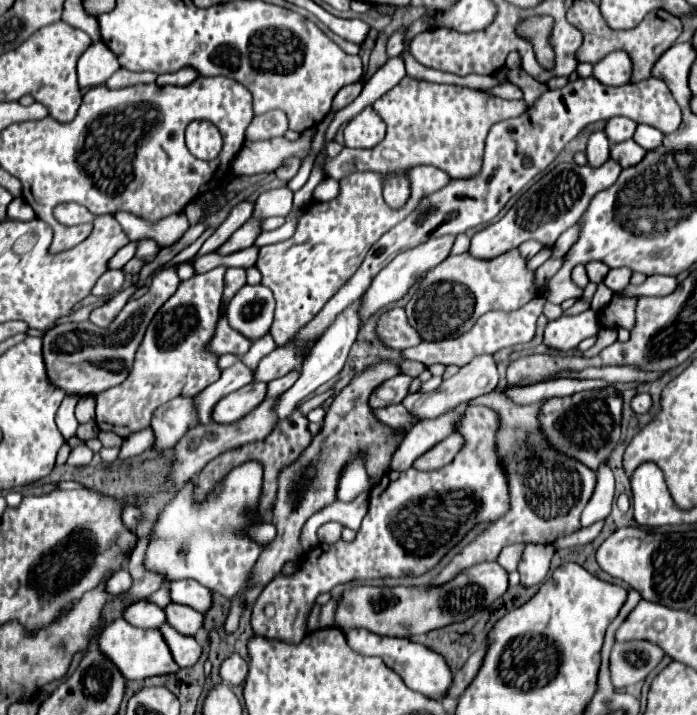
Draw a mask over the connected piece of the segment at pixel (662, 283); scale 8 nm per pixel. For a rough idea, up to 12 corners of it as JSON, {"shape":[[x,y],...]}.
{"shape":[[648,276],[644,284],[620,290],[624,298],[664,296],[676,290],[674,276]]}

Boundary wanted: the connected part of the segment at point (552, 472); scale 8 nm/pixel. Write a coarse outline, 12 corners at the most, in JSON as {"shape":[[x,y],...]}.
{"shape":[[496,388],[510,508],[430,582],[496,560],[516,542],[582,528],[596,472],[548,448],[538,412]]}

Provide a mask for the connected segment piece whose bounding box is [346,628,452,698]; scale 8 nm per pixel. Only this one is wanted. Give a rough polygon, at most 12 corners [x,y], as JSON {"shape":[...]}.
{"shape":[[364,628],[348,646],[378,656],[404,684],[440,698],[452,684],[446,660],[408,638]]}

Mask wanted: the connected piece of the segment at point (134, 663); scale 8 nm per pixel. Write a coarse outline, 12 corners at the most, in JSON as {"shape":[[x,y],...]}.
{"shape":[[124,618],[98,648],[126,680],[178,672],[162,634]]}

